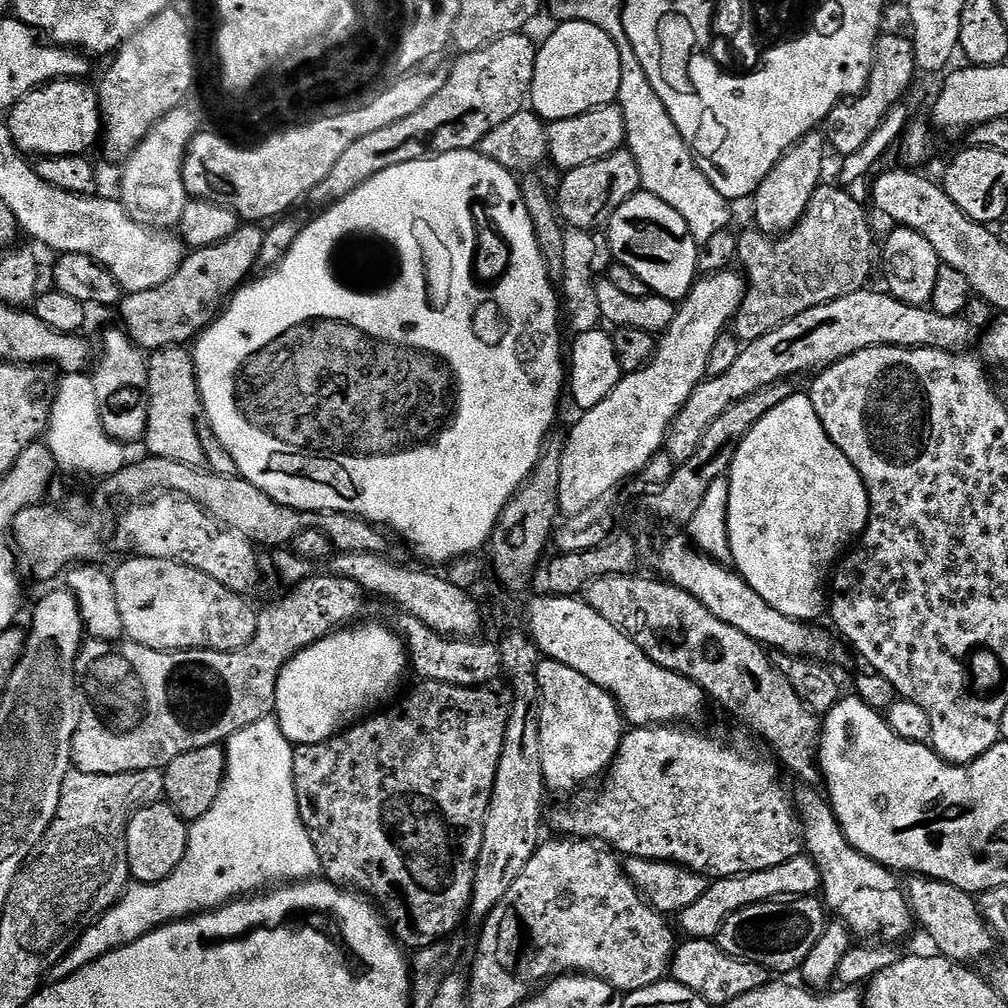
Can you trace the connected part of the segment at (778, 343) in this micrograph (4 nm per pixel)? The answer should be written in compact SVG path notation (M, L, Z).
M865 290L846 294L846 298L838 298L834 302L826 302L822 306L814 306L814 310L806 310L806 314L798 314L798 318L790 318L778 330L770 330L757 340L749 340L741 347L734 366L726 370L726 374L708 376L690 394L686 406L668 427L664 438L663 451L674 463L684 464L694 450L698 450L698 442L702 442L702 434L710 430L710 422L726 414L726 410L734 402L754 394L754 390L762 390L779 380L800 378L803 372L819 374L831 364L842 358L867 348L947 348L949 350L967 349L967 344L978 336L977 329L970 326L963 316L947 316L938 314L931 306L907 304L894 298L887 291L872 292Z

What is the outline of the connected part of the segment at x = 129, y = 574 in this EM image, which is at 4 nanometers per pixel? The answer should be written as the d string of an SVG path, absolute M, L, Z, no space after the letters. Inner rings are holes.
M132 556L121 560L111 578L114 594L118 594L124 635L133 645L163 652L190 648L233 652L256 637L257 609L252 609L241 593L222 586L210 574L162 558Z

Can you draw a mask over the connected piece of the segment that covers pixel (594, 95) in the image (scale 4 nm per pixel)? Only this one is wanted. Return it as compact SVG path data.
M565 20L555 26L536 54L531 103L584 104L580 106L616 103L622 82L622 62L610 34L598 30L598 26L590 26L590 22L577 20Z

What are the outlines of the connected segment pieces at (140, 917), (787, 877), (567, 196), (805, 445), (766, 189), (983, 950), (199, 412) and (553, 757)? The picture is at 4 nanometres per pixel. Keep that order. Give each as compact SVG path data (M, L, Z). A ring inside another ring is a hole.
M269 718L267 720L259 720L242 730L238 730L226 742L226 751L228 753L228 769L222 782L222 790L218 794L218 802L214 802L214 806L210 806L210 810L206 814L202 814L202 818L191 821L188 829L186 858L182 858L182 862L178 862L178 870L174 870L174 874L170 874L170 878L162 878L162 882L154 882L153 884L129 883L127 890L120 895L119 902L114 906L110 906L110 910L102 913L96 922L91 924L77 938L75 946L52 968L50 976L53 981L70 978L70 974L78 974L78 970L90 966L90 962L94 962L98 958L102 958L122 946L138 942L138 938L150 934L156 928L173 924L176 920L187 920L189 916L198 916L201 912L211 912L220 908L223 904L231 904L234 900L247 897L249 894L259 893L261 890L271 889L273 886L287 886L293 882L303 882L321 875L318 850L314 850L314 842L310 838L306 826L300 821L300 811L298 810L298 802L296 801L296 787L294 786L294 778L292 777L292 771L294 770L294 745L291 740L286 738L286 734L282 734L279 723L275 719Z
M801 854L790 858L786 862L782 862L782 866L774 866L770 870L758 870L754 874L746 874L745 876L731 876L725 880L713 880L708 885L706 894L702 894L702 898L698 898L698 902L693 902L691 906L686 906L686 910L678 913L680 920L680 928L683 934L690 940L710 940L720 933L722 922L726 922L726 918L730 918L730 914L734 914L738 910L742 910L751 904L761 904L767 900L779 900L781 898L812 898L820 892L820 875L815 862L811 856Z
M627 150L598 158L598 162L586 162L577 168L567 169L561 176L564 177L560 180L560 189L555 189L554 199L561 221L569 229L596 230L607 225L618 206L641 191L638 162L634 162L634 154Z
M797 394L786 398L786 402L774 406L774 410L770 410L770 414L763 416L752 427L750 434L746 434L746 438L742 438L742 442L736 447L732 466L728 469L726 479L730 486L728 541L732 551L731 563L734 565L735 571L740 573L742 579L751 588L758 590L758 594L762 594L762 598L766 598L766 602L770 602L770 606L774 610L778 610L795 620L819 621L819 616L823 612L825 615L826 612L826 596L825 593L824 596L820 593L820 587L823 584L825 587L829 583L830 569L849 551L850 546L855 545L864 535L864 527L868 524L868 491L858 474L858 470L854 470L850 458L846 458L846 454L842 454L842 450L838 450L838 446L834 446L834 442L826 434L826 430L812 405L811 395Z
M823 131L809 132L762 178L758 190L750 197L752 212L756 215L755 227L768 236L777 237L790 231L806 214L810 206L810 198L814 198L814 190L821 187L820 175L824 172L824 148L826 152L826 136Z
M913 875L909 880L912 881L906 884L906 895L915 923L924 927L925 934L936 947L933 949L939 955L957 962L972 962L968 960L993 955L992 947L997 947L998 941L980 916L978 900L973 893L964 892L958 886L950 886L950 882L932 880L929 876Z
M187 347L163 348L148 356L148 401L150 418L142 444L149 448L151 455L223 476L237 475L234 458L218 442L204 415L204 403L196 385L196 367Z
M541 659L538 686L544 782L551 791L553 788L556 792L572 794L581 786L591 785L588 783L595 776L600 778L607 773L620 749L626 724L610 693L594 686L590 678L578 674L578 670L570 670L570 666L562 662Z

